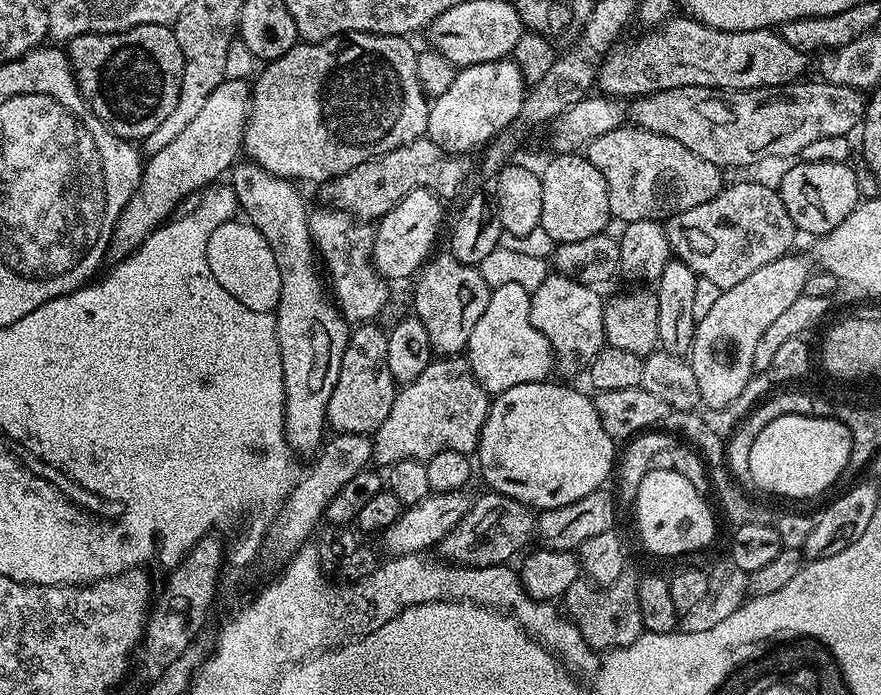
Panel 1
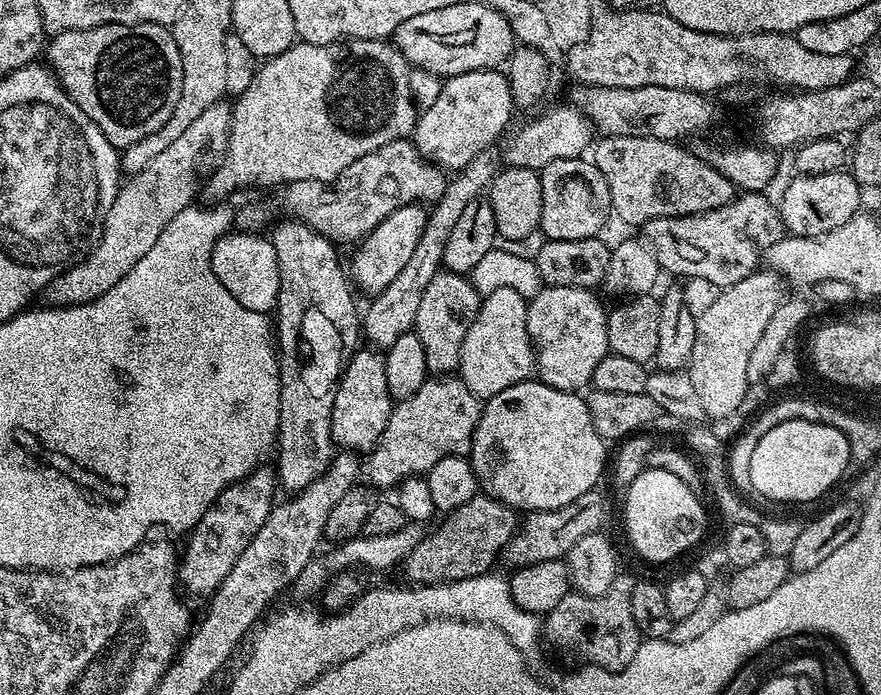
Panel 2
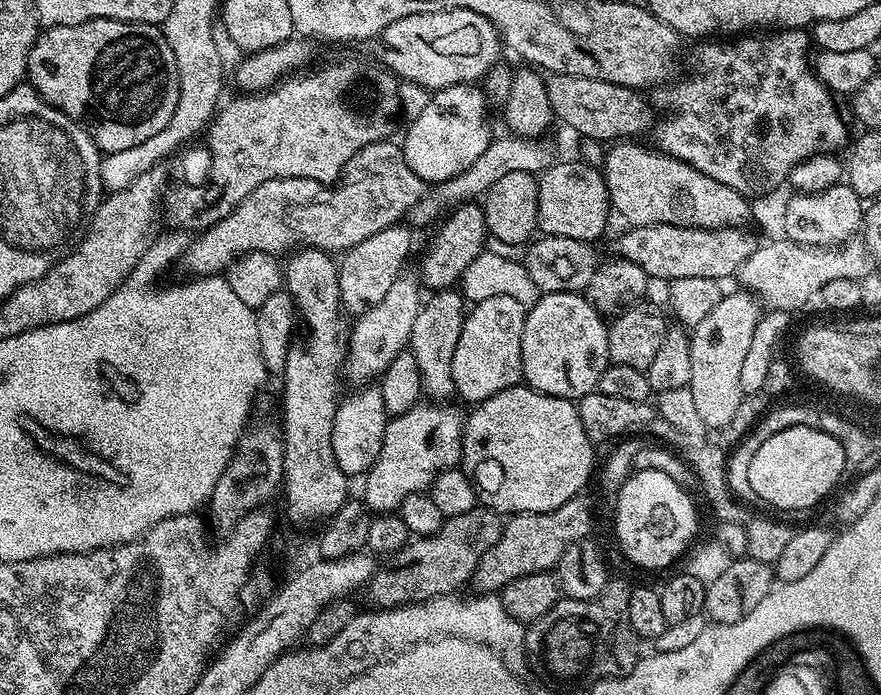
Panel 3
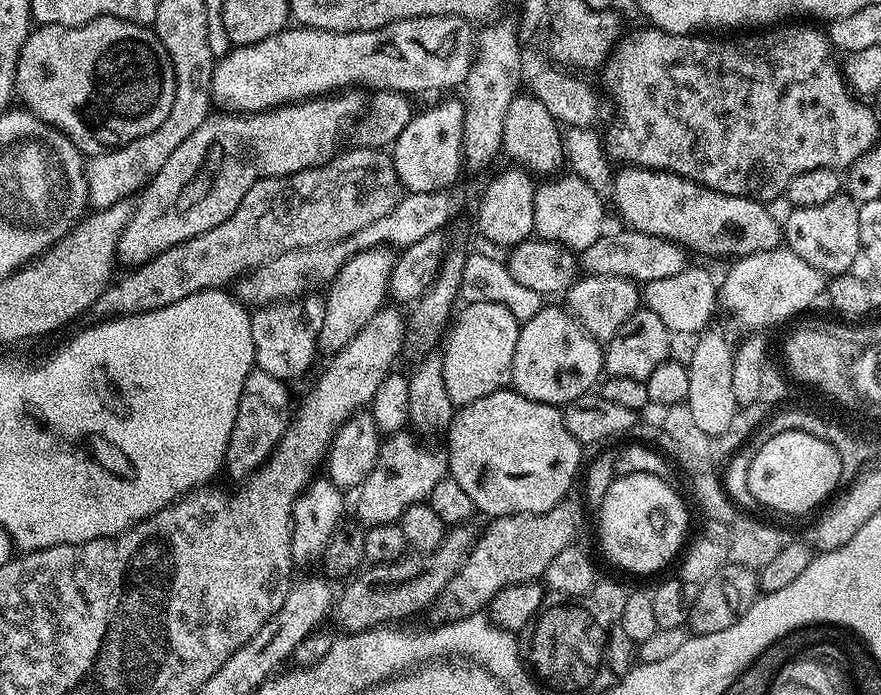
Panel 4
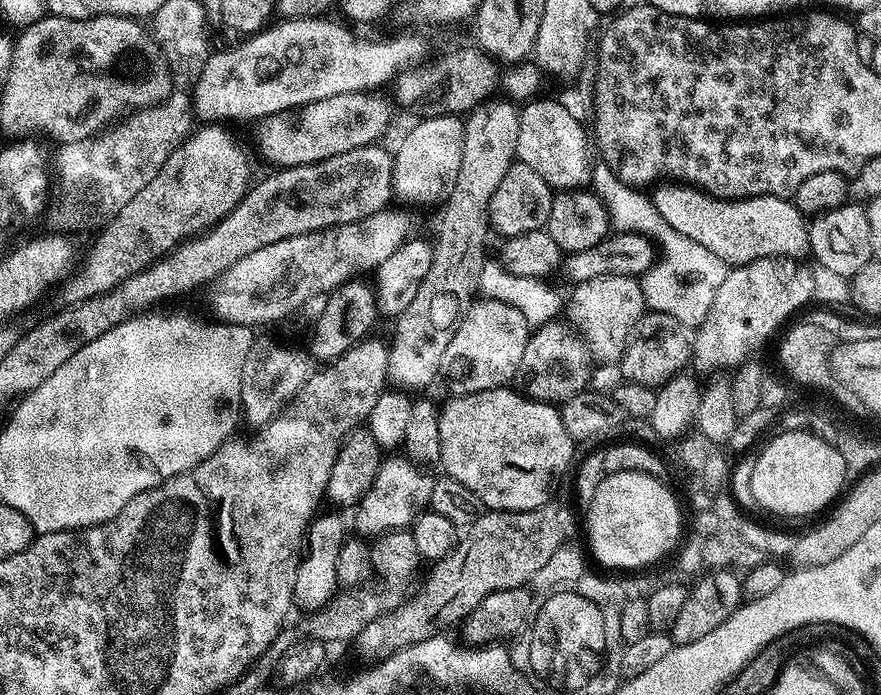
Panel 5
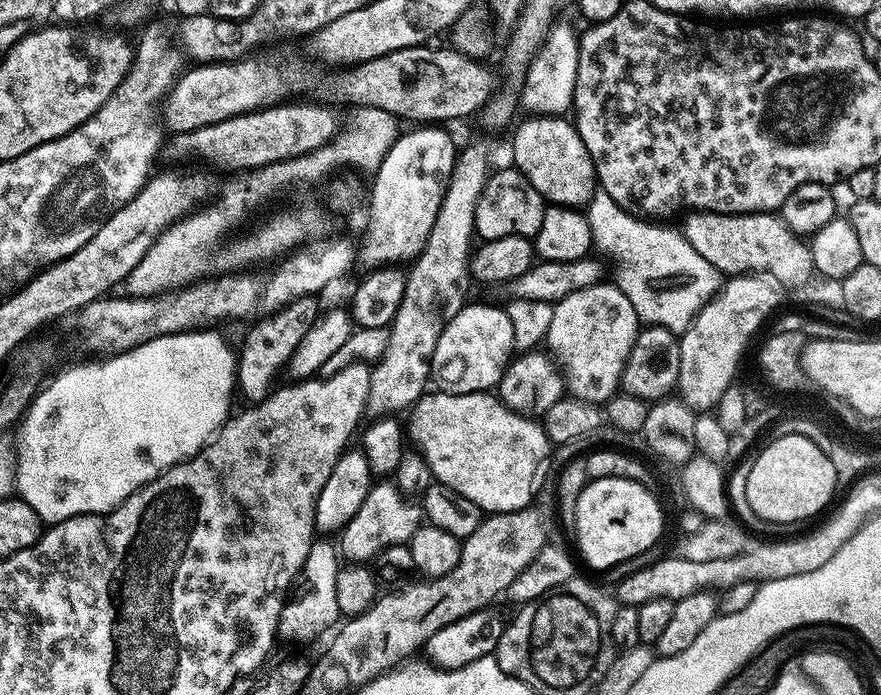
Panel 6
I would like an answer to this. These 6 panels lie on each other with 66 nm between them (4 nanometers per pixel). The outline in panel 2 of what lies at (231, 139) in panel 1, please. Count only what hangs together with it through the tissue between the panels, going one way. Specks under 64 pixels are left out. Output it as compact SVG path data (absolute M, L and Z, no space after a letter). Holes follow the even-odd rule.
M221 102L208 107L193 124L162 154L157 154L142 170L131 173L121 183L118 194L114 198L114 206L104 219L102 238L92 248L92 253L56 279L46 289L47 303L52 306L85 304L118 286L134 265L158 242L162 230L170 226L170 218L174 218L182 210L193 207L196 187L200 180L196 177L196 167L200 164L200 155L204 151L223 153L228 146L228 131L232 121L232 104Z

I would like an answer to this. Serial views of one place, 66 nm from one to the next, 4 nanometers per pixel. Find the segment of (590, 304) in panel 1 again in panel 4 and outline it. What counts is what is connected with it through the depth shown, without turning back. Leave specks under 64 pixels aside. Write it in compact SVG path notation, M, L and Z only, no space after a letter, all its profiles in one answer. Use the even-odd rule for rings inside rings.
M542 306L534 318L523 321L518 334L518 346L514 346L511 387L518 394L534 402L563 406L574 402L574 398L589 395L597 387L604 372L604 349L601 341L580 325L579 320L568 311L567 307L548 308Z

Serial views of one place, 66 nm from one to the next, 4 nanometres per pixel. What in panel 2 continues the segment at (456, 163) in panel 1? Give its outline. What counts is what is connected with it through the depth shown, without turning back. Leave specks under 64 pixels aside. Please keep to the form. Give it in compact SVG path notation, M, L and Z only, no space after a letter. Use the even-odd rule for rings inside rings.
M411 139L395 140L370 154L362 154L358 162L350 162L337 180L323 184L317 180L303 180L283 185L280 208L288 218L299 218L318 234L333 242L354 240L360 242L390 214L408 204L434 202L442 198L449 177L417 150Z

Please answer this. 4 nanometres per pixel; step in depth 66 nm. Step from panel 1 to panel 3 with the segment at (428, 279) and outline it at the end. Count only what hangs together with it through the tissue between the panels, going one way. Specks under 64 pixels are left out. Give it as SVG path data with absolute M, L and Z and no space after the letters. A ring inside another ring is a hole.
M436 290L432 296L423 301L418 310L418 318L414 318L414 330L410 334L408 343L414 362L418 362L418 374L420 375L420 391L429 401L444 402L455 393L454 386L454 350L458 350L458 334L462 334L462 326L466 315L466 301L459 291Z

